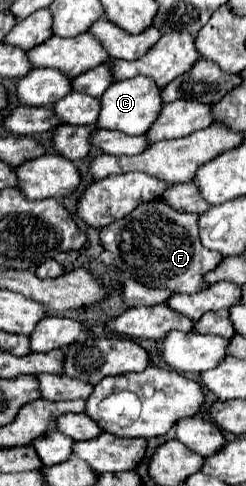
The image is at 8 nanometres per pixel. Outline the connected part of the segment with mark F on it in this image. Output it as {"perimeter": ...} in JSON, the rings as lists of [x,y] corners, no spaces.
{"perimeter":[[[148,201],[138,205],[128,217],[106,225],[100,231],[100,243],[106,251],[114,255],[114,265],[120,269],[120,273],[128,279],[134,279],[146,287],[162,287],[170,289],[172,293],[196,293],[204,287],[208,287],[202,279],[206,271],[212,271],[220,261],[222,255],[204,249],[198,241],[198,215],[196,213],[178,213],[164,201]]]}

